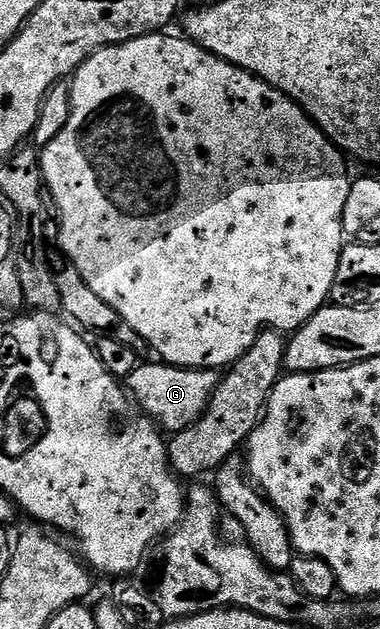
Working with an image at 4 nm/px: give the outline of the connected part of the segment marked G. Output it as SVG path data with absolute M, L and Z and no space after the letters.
M152 359L149 365L148 362L140 364L126 378L126 389L134 398L135 404L165 434L175 435L186 431L203 416L221 380L221 374L215 369L181 369L178 365Z

